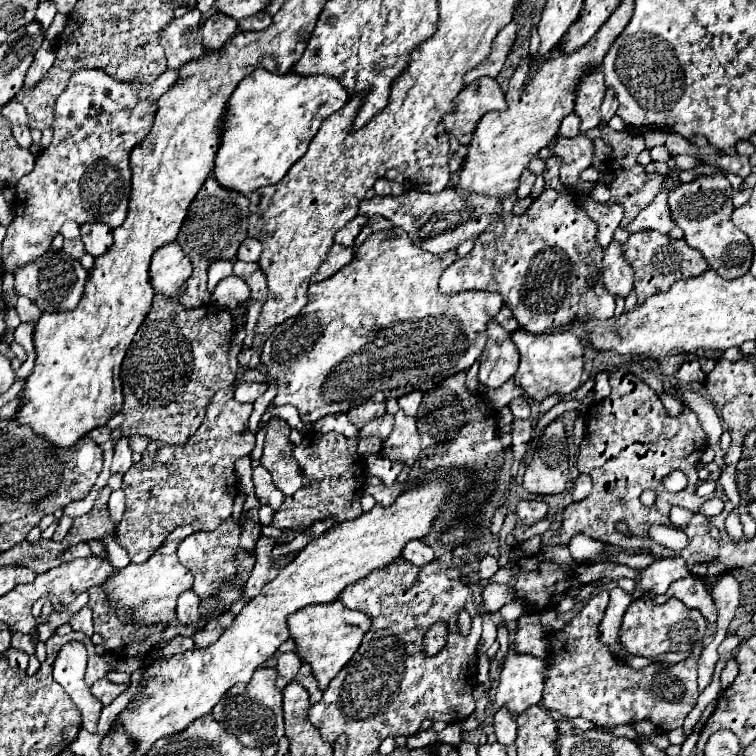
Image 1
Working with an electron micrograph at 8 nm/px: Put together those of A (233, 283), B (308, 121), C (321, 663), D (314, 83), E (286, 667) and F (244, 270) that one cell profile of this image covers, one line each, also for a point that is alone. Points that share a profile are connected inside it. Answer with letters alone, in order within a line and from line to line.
A
B D
C
E
F

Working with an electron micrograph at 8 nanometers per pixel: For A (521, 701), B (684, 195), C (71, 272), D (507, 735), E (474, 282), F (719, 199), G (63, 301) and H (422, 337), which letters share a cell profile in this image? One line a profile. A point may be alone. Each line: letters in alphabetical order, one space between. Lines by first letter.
A
B F
C G
D
E
H

